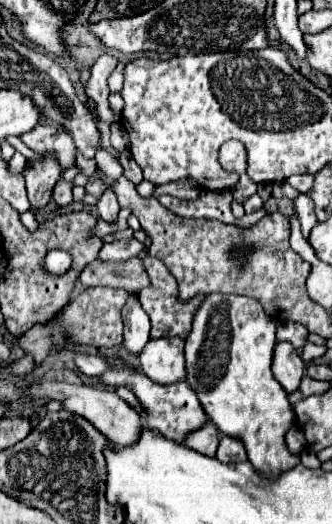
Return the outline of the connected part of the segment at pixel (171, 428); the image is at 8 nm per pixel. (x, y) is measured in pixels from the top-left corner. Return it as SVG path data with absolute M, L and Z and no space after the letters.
M108 371L104 375L98 377L106 387L128 387L142 403L142 407L148 411L146 419L148 419L148 427L152 427L154 431L162 433L168 439L174 439L178 443L184 441L184 437L202 427L202 423L206 421L206 413L200 407L200 401L196 397L196 393L192 391L192 387L188 383L172 383L172 385L160 385L150 381L144 373L130 373L130 371Z

